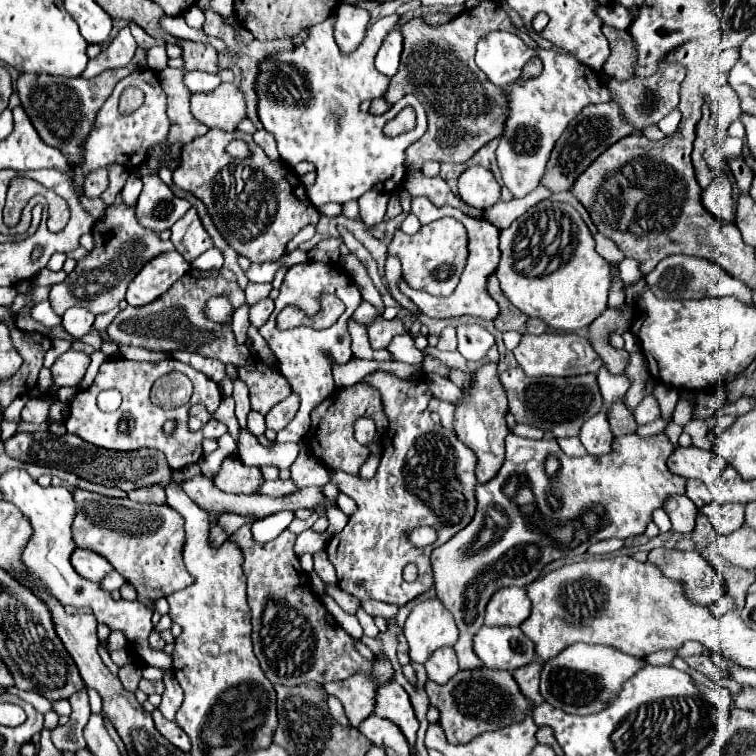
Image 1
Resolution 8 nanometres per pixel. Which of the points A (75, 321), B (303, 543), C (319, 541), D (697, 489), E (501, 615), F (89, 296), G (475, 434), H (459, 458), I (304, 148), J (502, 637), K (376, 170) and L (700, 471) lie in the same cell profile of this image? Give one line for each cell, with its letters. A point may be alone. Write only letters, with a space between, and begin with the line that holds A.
A
B C
D
E
F
G
H
I K
J
L

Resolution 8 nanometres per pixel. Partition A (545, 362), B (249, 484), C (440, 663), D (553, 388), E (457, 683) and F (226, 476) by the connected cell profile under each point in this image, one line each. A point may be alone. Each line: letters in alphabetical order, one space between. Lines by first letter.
A
B F
C
D
E

